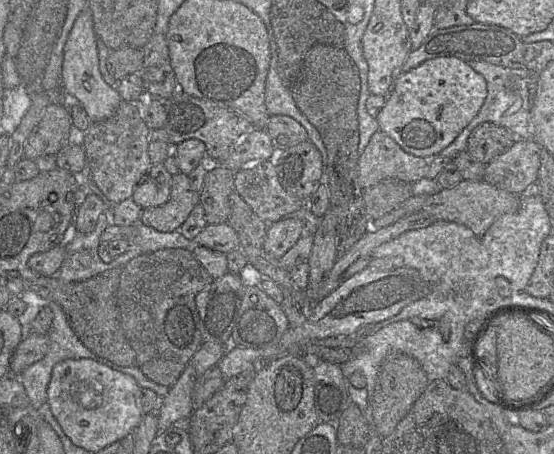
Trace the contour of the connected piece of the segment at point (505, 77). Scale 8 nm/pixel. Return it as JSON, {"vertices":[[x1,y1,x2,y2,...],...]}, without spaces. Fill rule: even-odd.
{"vertices":[[469,61,467,63,485,78,487,96,474,118,438,155,454,157,461,151,465,151,469,135,477,125,483,122,493,122,502,125,512,131,518,139,532,138,529,95,531,72,525,68,509,68,486,61]]}

